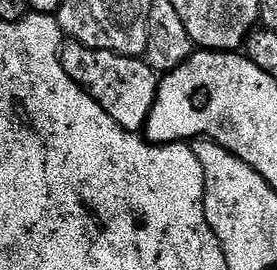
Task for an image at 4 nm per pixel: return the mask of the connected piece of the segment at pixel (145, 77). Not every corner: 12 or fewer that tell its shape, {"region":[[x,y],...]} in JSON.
{"region":[[68,39],[60,62],[128,133],[147,126],[147,60]]}

